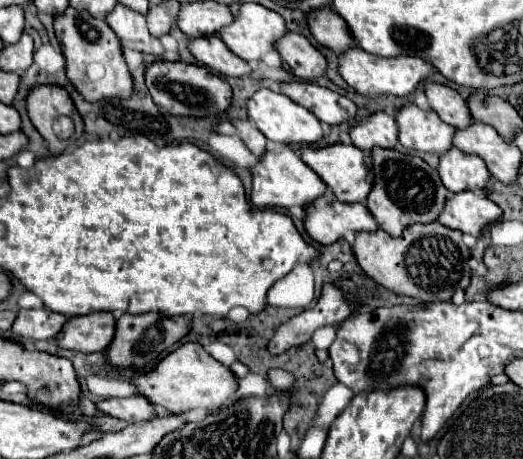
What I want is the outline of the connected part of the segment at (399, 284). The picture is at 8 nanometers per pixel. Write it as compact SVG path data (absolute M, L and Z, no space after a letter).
M439 222L407 226L397 238L383 230L357 232L351 248L369 278L397 294L413 296L421 302L447 302L453 298L455 290L469 286L469 248L463 244L459 230L451 230Z

